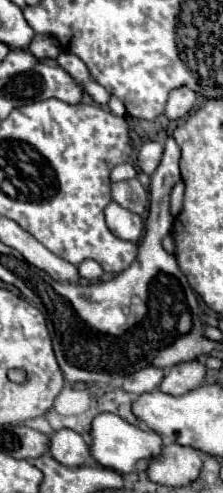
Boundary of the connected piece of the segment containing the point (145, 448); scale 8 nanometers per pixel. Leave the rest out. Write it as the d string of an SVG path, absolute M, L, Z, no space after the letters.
M101 413L93 419L93 427L91 427L91 437L93 437L93 445L91 445L91 455L107 469L119 471L119 473L133 473L135 465L137 465L137 473L145 471L149 465L149 459L157 457L161 453L161 435L155 431L145 431L139 429L127 421L123 421L121 417L113 415L113 413Z

